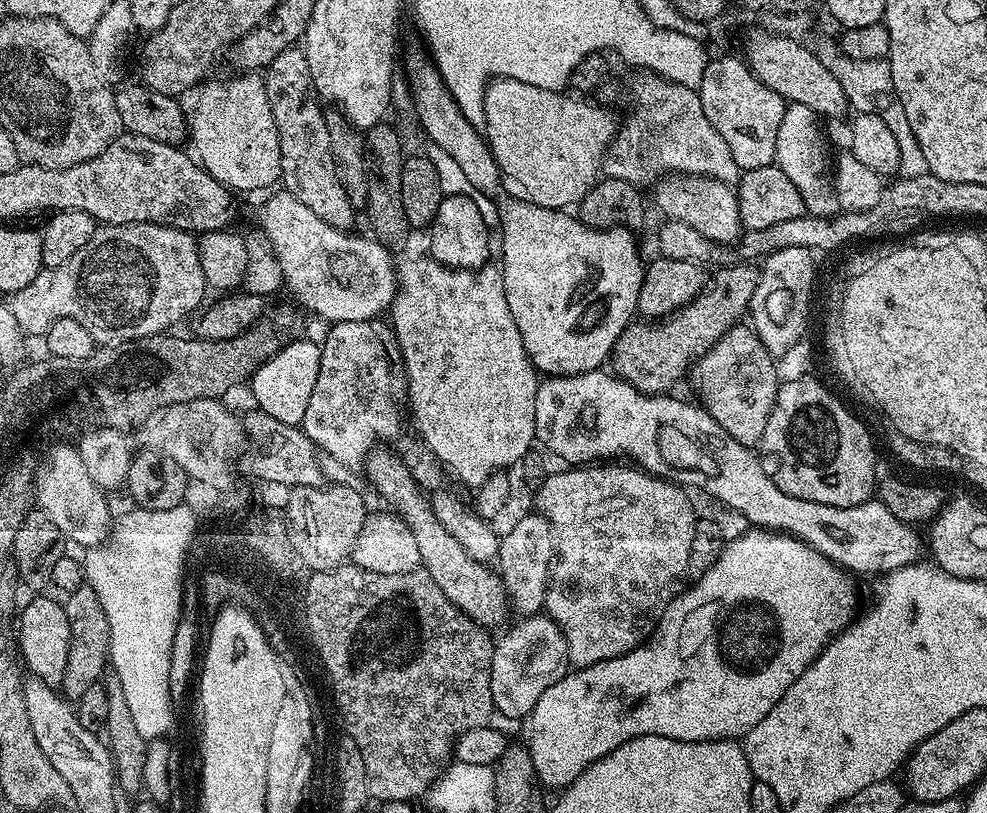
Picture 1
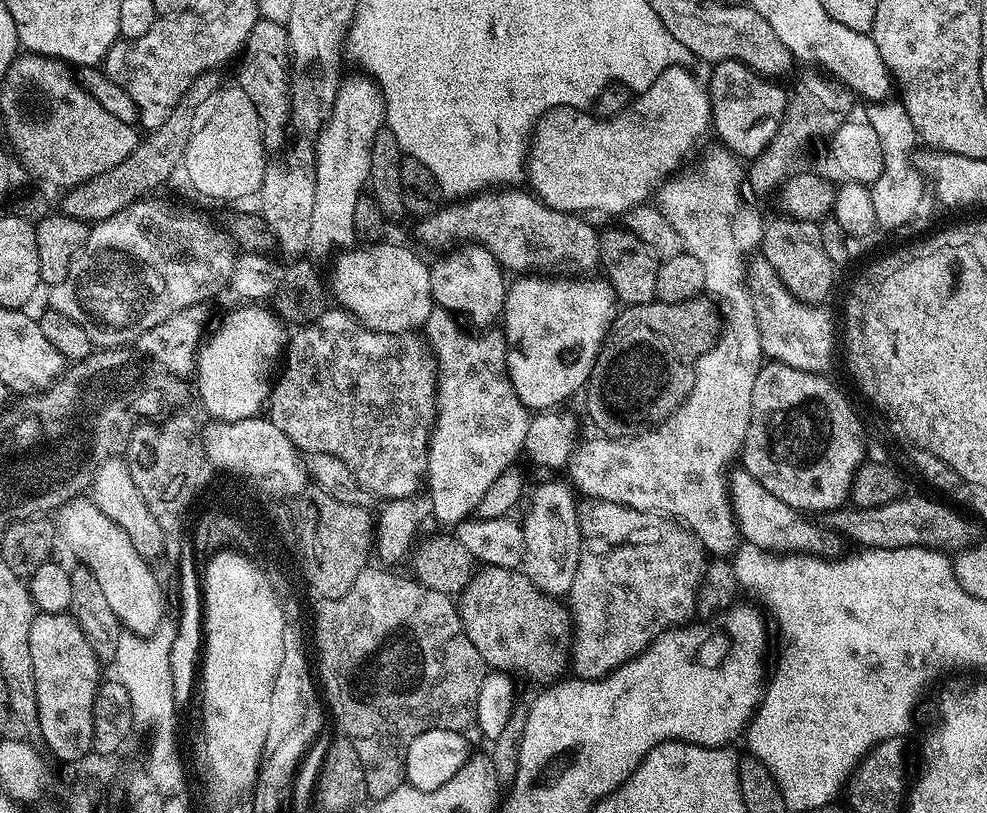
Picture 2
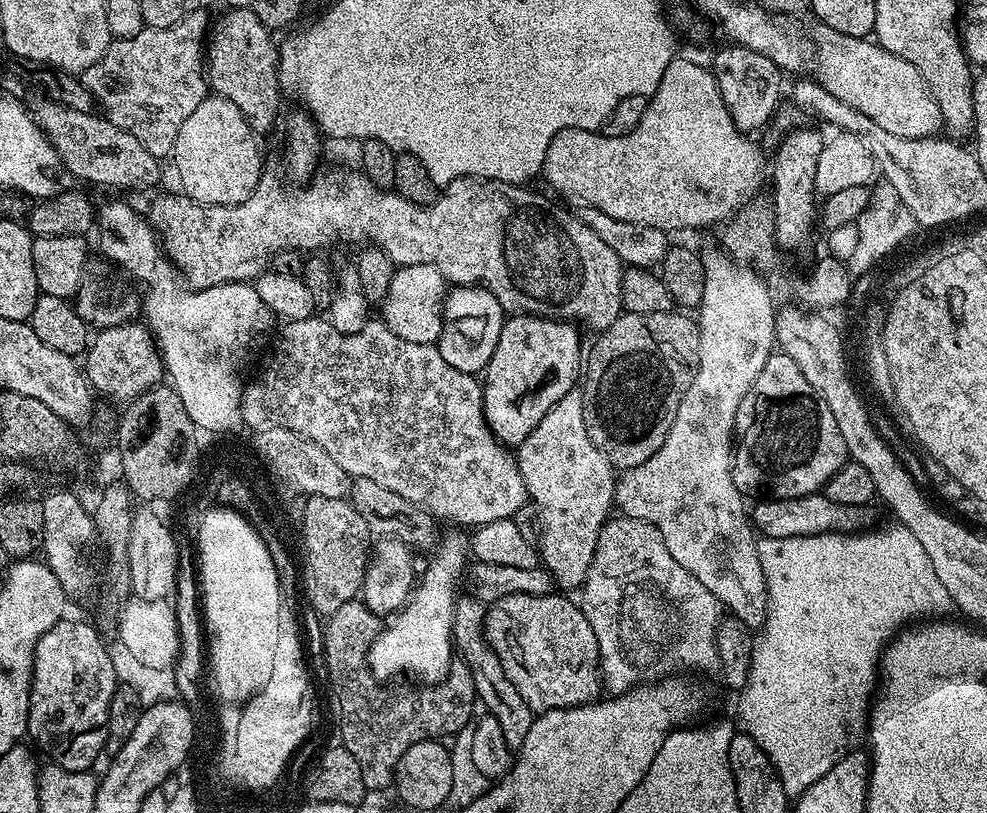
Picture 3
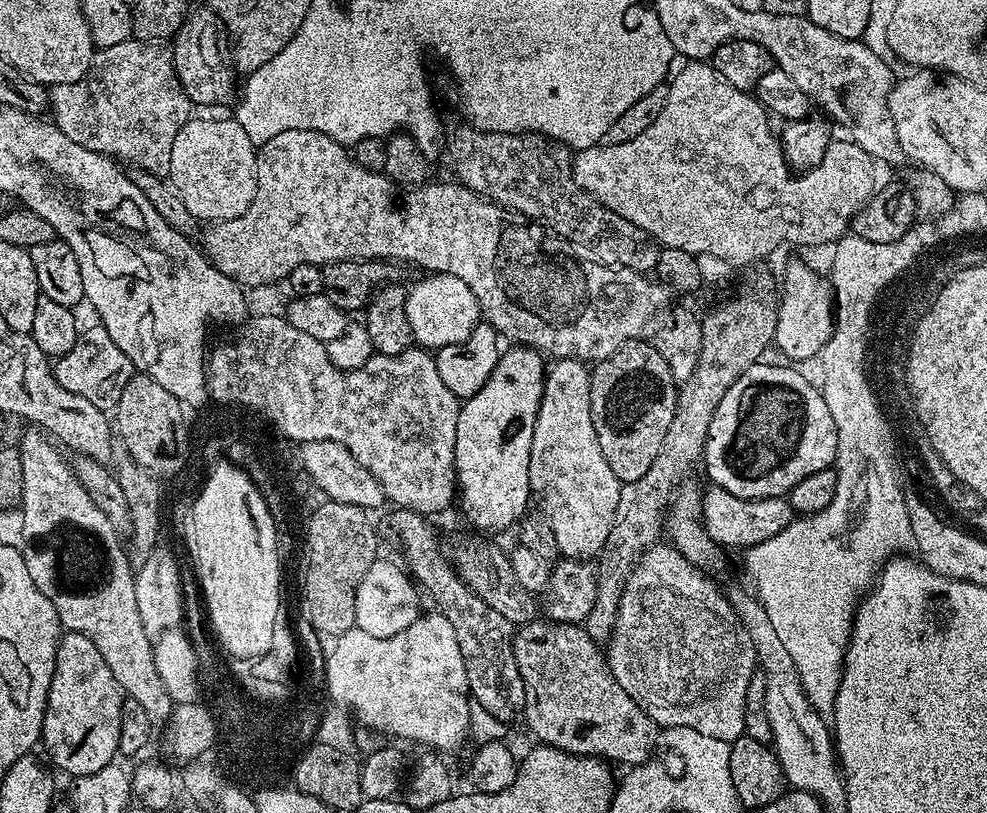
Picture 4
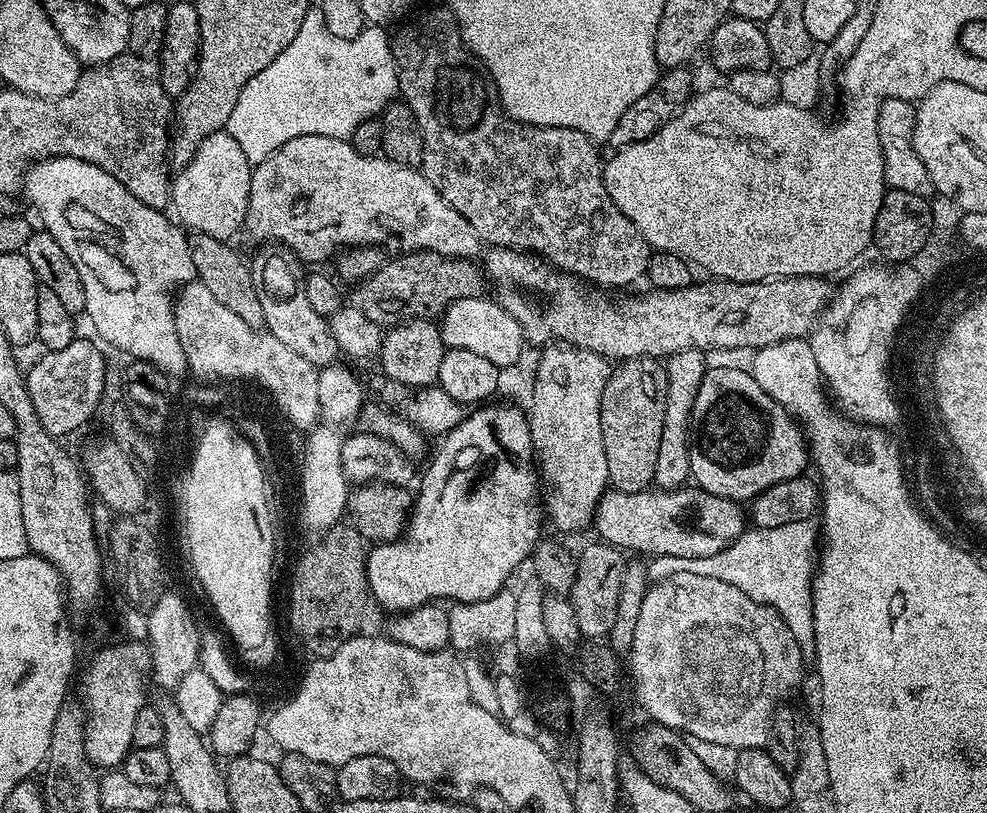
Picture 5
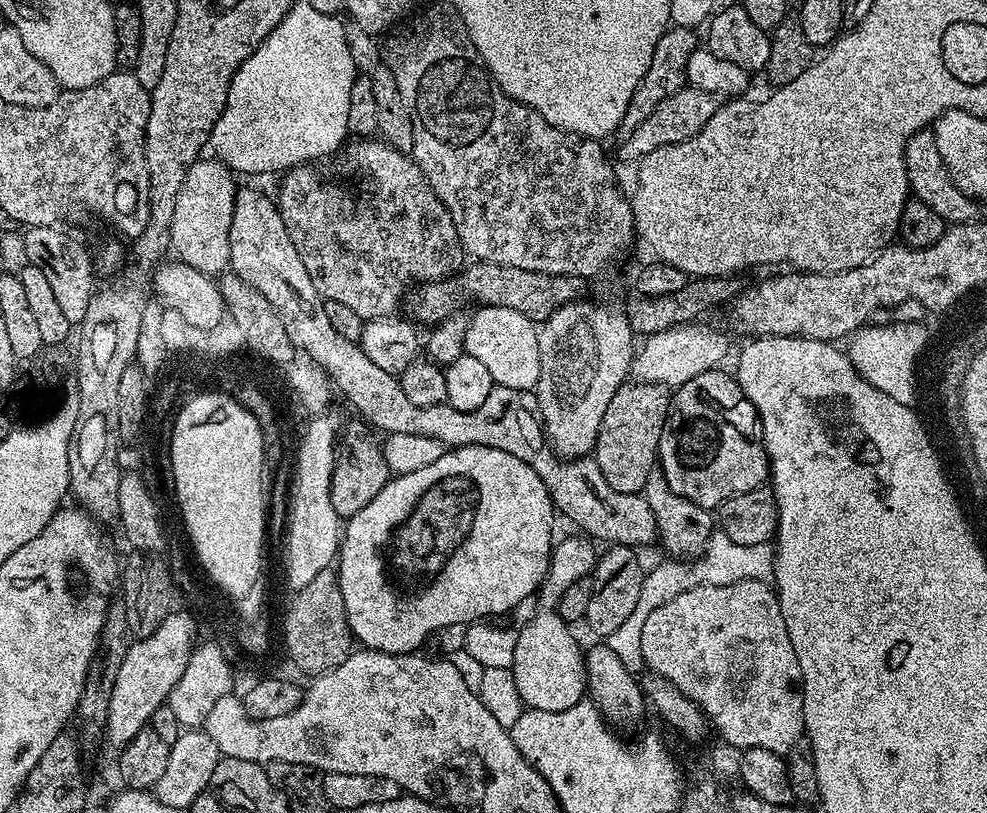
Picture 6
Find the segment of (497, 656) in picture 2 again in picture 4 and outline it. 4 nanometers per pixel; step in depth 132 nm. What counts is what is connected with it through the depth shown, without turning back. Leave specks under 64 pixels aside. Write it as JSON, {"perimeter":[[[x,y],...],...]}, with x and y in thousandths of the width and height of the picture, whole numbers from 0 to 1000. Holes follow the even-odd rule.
{"perimeter":[[[544,760],[522,774],[519,793],[521,814],[525,814],[525,829],[529,829],[533,849],[529,886],[535,889],[536,898],[547,909],[544,911],[548,916],[565,920],[583,930],[611,932],[621,941],[643,942],[662,934],[661,924],[667,920],[670,897],[659,883],[659,878],[655,878],[655,873],[650,873],[650,868],[646,868],[642,859],[638,859],[638,854],[626,844],[613,803],[598,785],[592,770],[564,768]]]}

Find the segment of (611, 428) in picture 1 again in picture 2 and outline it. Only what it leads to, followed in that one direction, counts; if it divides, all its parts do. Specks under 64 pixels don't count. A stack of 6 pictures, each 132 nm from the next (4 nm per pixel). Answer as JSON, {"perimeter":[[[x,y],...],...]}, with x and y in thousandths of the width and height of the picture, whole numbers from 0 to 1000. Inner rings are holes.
{"perimeter":[[[753,573],[741,577],[738,608],[742,616],[742,633],[746,637],[749,658],[755,665],[777,679],[787,681],[818,681],[828,686],[847,686],[852,683],[856,665],[852,656],[837,647],[826,645],[826,638],[796,622],[792,613],[784,613],[768,588],[759,583]]]}

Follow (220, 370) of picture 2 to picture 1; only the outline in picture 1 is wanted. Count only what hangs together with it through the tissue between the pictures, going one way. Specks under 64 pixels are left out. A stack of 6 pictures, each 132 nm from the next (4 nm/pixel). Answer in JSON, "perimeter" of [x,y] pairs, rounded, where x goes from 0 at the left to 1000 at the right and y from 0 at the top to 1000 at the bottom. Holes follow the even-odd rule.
{"perimeter":[[[312,417],[295,418],[253,464],[258,501],[287,522],[307,523],[314,485],[318,485],[318,470],[322,470],[322,450],[326,445],[324,423]]]}

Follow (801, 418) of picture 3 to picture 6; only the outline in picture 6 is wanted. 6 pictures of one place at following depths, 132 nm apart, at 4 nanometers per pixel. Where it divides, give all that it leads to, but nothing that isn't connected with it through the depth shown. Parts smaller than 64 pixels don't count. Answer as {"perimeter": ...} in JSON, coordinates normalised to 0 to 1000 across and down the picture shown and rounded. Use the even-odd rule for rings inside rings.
{"perimeter":[[[715,455],[680,483],[667,562],[679,603],[718,627],[727,626],[746,608],[775,599],[780,585],[770,510],[754,487],[745,461],[729,456],[734,455]]]}

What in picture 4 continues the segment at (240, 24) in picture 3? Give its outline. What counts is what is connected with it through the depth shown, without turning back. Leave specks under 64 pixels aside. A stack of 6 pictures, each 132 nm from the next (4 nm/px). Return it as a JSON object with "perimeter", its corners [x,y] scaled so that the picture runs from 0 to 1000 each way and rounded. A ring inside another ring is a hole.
{"perimeter":[[[196,9],[191,14],[190,21],[172,50],[172,63],[180,101],[186,114],[195,122],[196,129],[236,127],[241,113],[241,90],[233,68],[233,54],[229,48],[227,31],[214,10]]]}

